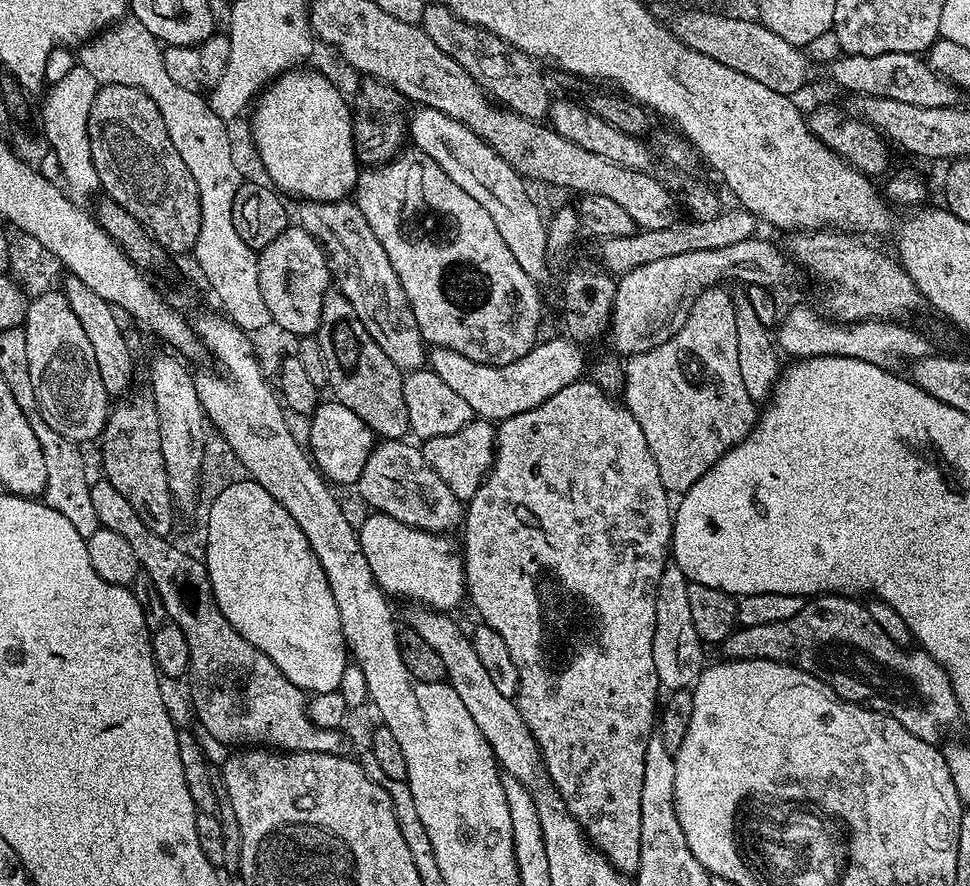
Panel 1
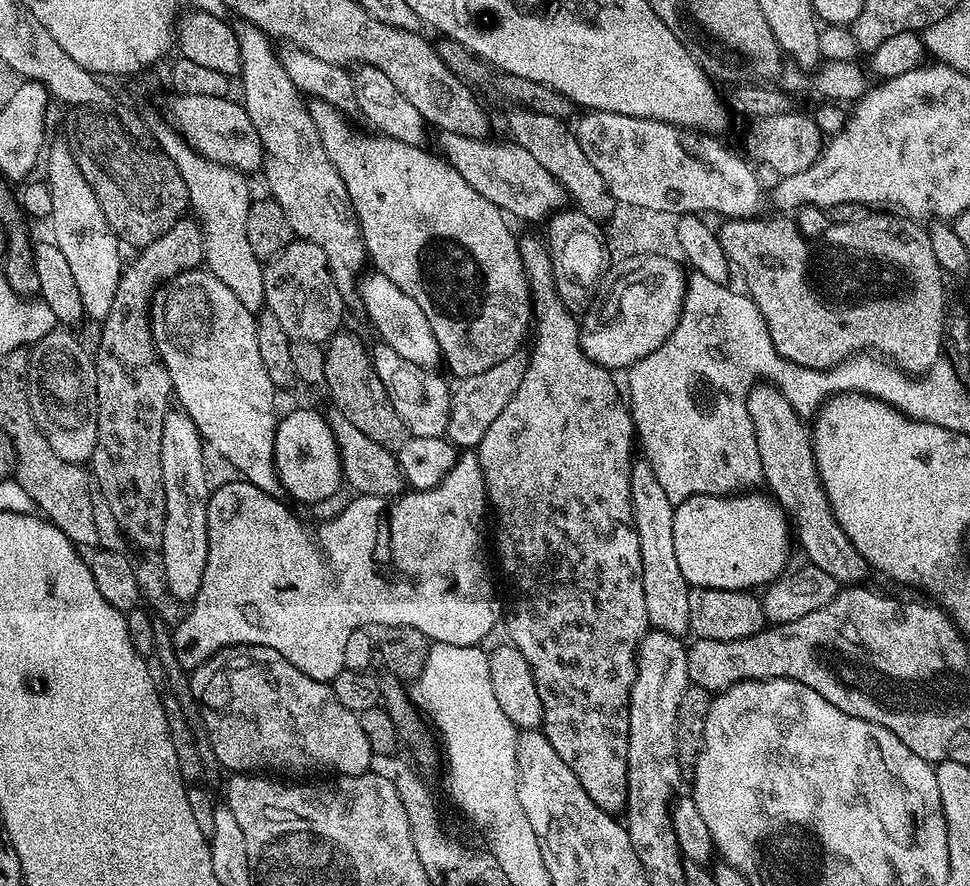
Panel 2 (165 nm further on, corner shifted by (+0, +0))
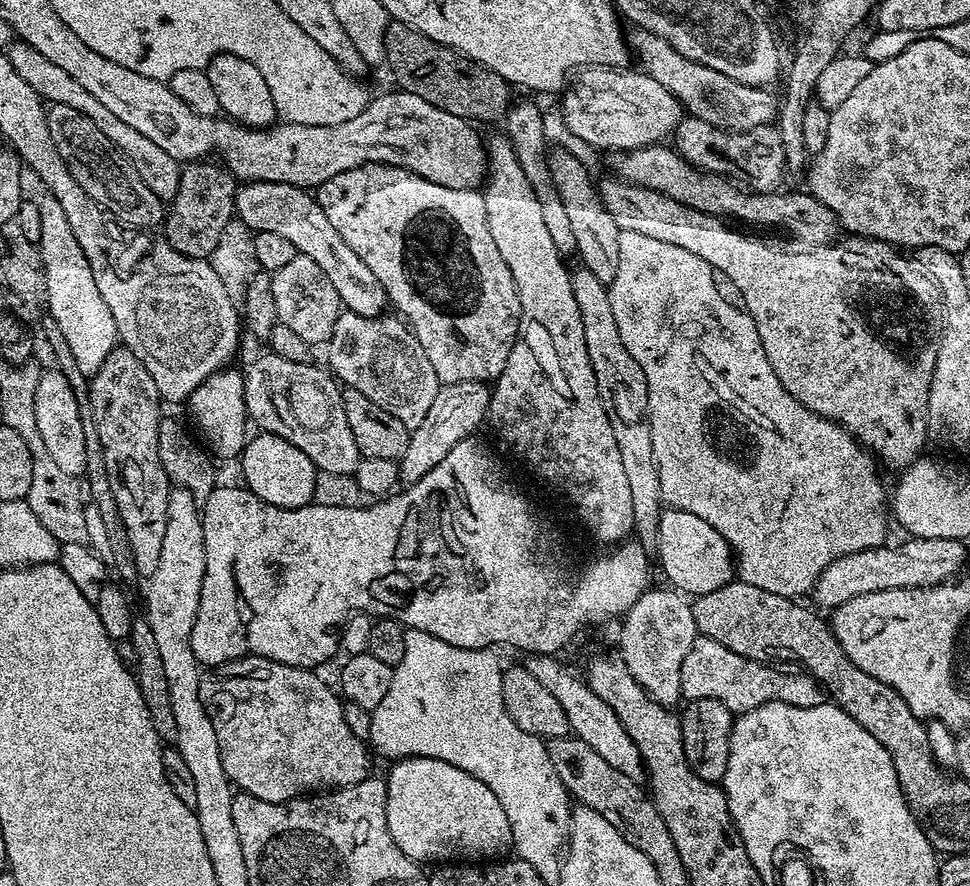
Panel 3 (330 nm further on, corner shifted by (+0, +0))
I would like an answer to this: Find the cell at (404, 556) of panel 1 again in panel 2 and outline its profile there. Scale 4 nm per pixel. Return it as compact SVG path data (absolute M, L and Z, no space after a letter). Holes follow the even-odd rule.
M472 450L457 455L456 464L432 489L408 490L391 499L362 495L357 495L355 499L348 503L329 524L321 526L319 544L315 534L283 504L283 499L258 490L258 486L254 486L243 478L229 479L226 484L217 487L208 498L208 553L206 570L202 574L202 586L198 586L198 594L196 599L191 601L189 608L192 609L185 614L184 621L177 628L171 629L174 658L178 658L178 666L191 670L224 648L235 644L253 644L278 650L278 654L282 654L282 658L286 658L290 666L298 666L298 670L302 674L310 674L310 678L331 682L345 668L342 653L346 650L346 638L349 631L361 626L373 626L372 624L414 626L414 630L422 630L422 634L426 634L430 642L438 644L483 645L485 643L483 640L491 634L492 627L496 624L496 588L492 585L491 574L488 573L488 560L480 549L480 527L484 524L486 493L479 455ZM348 560L352 560L352 572L344 572L348 568Z

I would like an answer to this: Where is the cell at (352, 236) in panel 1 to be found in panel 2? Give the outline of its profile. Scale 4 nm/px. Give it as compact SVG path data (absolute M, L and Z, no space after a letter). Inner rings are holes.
M247 22L237 25L236 37L239 40L240 56L238 80L239 83L242 82L240 102L263 144L262 174L266 176L266 184L270 190L269 195L282 207L282 212L289 219L293 235L314 243L322 250L338 292L342 294L345 300L353 299L357 295L358 283L358 273L356 274L355 268L362 267L368 259L361 226L346 192L345 183L342 182L337 168L330 162L329 155L326 154L325 147L322 146L322 140L318 135L317 126L314 125L314 120L309 114L307 101L294 86L289 74L286 73L285 66L281 63L277 51L272 48L274 46L271 39Z

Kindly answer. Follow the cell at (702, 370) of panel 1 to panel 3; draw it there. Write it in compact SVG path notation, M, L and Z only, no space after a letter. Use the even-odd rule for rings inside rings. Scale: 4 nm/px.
M621 232L618 238L618 274L614 274L614 282L607 285L610 298L611 309L614 310L614 319L618 324L618 333L622 338L622 343L626 346L626 350L630 352L634 361L639 365L643 365L646 377L646 386L649 387L649 422L653 432L653 452L654 462L657 464L658 482L661 483L661 498L668 508L677 508L683 512L690 514L698 514L698 518L702 518L710 526L714 526L714 530L718 530L718 534L722 534L722 538L726 538L729 548L734 553L734 572L735 575L750 586L758 586L758 590L770 590L770 594L782 594L783 596L791 596L793 598L804 598L811 593L812 587L818 582L818 578L822 574L822 570L826 570L826 566L832 560L837 560L840 556L845 556L851 552L860 552L863 548L879 548L885 543L884 535L888 532L888 524L884 521L884 512L886 516L886 508L880 505L880 499L885 499L886 492L880 489L880 484L876 481L876 468L878 464L875 459L866 451L863 444L856 443L855 438L847 432L845 428L839 424L832 423L831 420L822 418L817 412L812 412L806 406L802 406L802 402L798 402L798 398L794 398L782 386L782 382L778 382L778 374L774 374L774 366L770 366L770 358L766 358L766 350L762 350L762 338L758 338L758 326L754 326L754 322L750 318L750 314L745 312L743 307L731 304L726 297L720 293L720 288L716 285L718 281L717 273L706 262L702 262L702 258L698 258L698 254L690 254L690 250L682 250L682 246L674 246L670 242L658 242L658 238L646 238L646 234L634 234L633 232Z

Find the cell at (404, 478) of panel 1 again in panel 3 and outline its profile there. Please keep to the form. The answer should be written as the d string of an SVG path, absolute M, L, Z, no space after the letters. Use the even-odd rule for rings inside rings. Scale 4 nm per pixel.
M271 354L260 356L244 372L244 397L246 410L253 425L265 432L273 432L285 436L321 473L329 472L332 476L351 477L361 462L358 442L354 442L354 434L350 431L350 422L346 422L346 410L340 400L341 385L334 379L331 371L322 369L316 362L303 364L290 362L287 358L278 358Z

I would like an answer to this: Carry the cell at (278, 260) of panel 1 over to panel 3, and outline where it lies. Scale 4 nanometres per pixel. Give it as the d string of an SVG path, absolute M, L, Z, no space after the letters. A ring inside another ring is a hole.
M298 254L290 258L282 270L271 273L271 278L279 323L290 326L290 330L297 332L307 344L327 345L328 339L334 334L334 322L338 322L342 305L326 271L314 259Z

